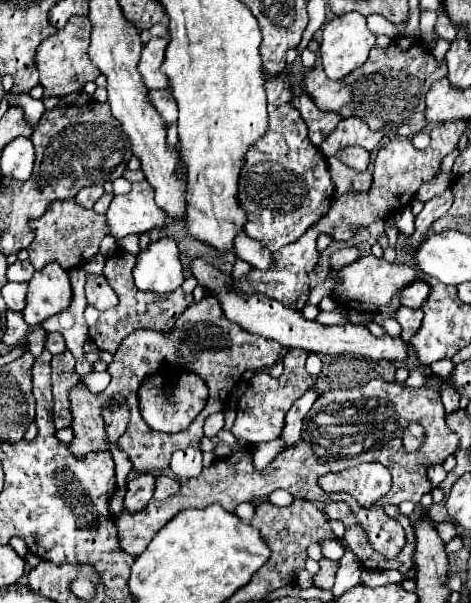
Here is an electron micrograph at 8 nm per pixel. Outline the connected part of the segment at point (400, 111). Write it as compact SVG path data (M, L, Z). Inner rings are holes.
M403 36L403 38L393 40L387 48L373 46L369 60L363 64L363 68L351 72L351 76L347 76L347 80L329 80L325 76L323 68L315 66L313 70L307 72L303 88L309 96L313 96L313 100L319 104L319 108L323 108L325 112L339 112L343 118L359 116L375 130L383 130L387 138L411 138L429 124L425 118L425 94L435 80L441 80L445 76L447 76L445 60L441 60L441 62L435 60L431 50L427 46L423 46L417 38Z

